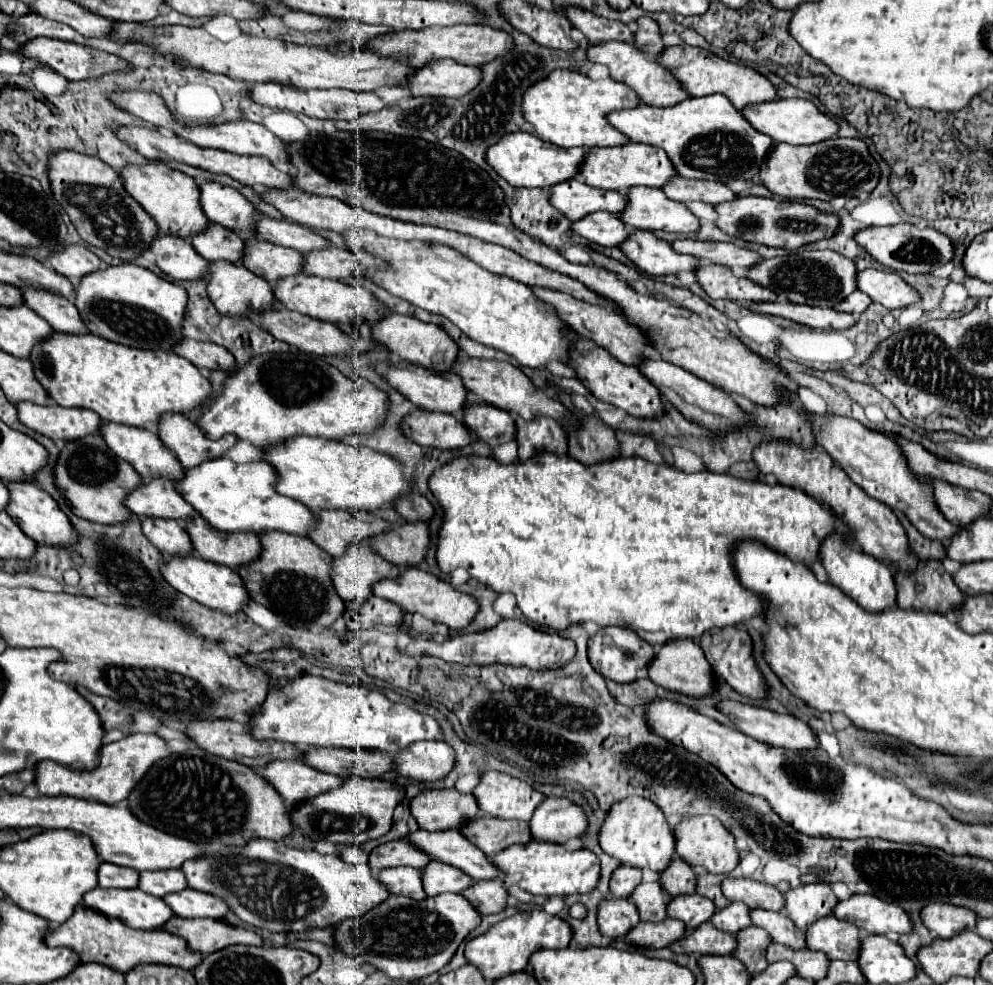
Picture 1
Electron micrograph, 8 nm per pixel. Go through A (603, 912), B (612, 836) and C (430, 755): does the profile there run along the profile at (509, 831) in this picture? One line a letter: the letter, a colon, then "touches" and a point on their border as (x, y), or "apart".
A: apart
B: apart
C: apart

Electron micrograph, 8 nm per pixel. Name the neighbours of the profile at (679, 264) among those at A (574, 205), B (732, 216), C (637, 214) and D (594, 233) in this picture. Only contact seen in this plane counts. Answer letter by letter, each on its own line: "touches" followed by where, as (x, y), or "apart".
A: apart
B: apart
C: touches (646, 229)
D: touches (625, 239)

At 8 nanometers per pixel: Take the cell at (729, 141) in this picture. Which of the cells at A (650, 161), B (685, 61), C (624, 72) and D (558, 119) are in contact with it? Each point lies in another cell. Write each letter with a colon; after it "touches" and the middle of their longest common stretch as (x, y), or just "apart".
A: touches (658, 147)
B: touches (722, 95)
C: touches (663, 106)
D: touches (615, 127)

